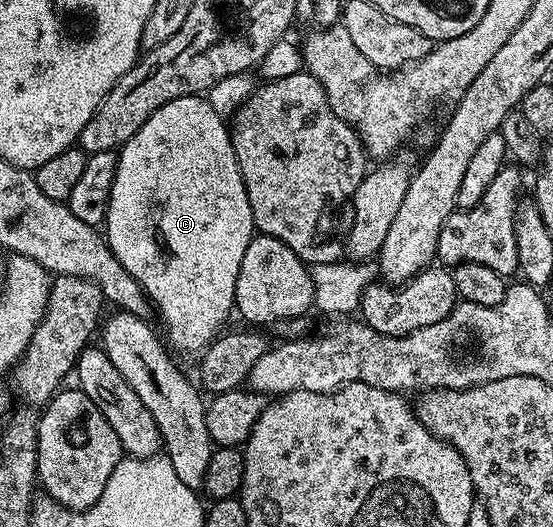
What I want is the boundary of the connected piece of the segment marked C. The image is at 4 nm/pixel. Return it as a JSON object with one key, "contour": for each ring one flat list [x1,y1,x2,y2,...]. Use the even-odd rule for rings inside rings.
{"contour":[[205,96,181,97,180,99,172,99,172,103,164,103,164,107,156,110,146,120,144,127,140,127,140,131,136,131,136,135,132,135,132,139,123,143,122,148,117,150,117,154,118,166,112,183,110,202,106,204,104,240,124,267,124,271,128,271,128,275,132,279,136,279,136,283,156,310,156,317,158,313,159,319,166,324,164,337,169,348,175,354,201,354,213,343,214,338,223,332,224,326,222,324,229,319,230,313,232,317,235,312,236,275,240,275,240,263,244,259,244,251,248,251,248,243,256,236,254,220,252,219,252,203,248,203,248,191,244,187,244,179,240,175,231,130,224,118,211,107]]}

